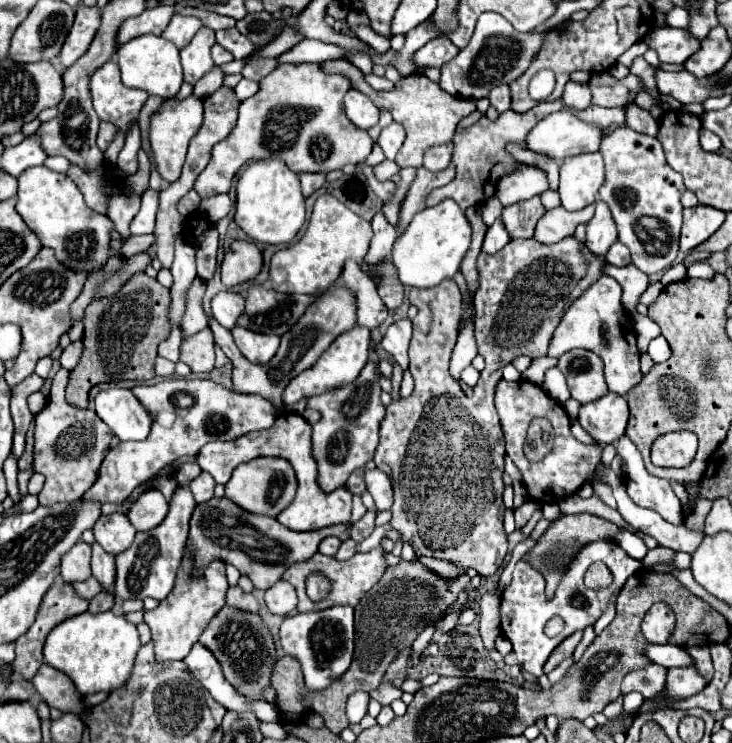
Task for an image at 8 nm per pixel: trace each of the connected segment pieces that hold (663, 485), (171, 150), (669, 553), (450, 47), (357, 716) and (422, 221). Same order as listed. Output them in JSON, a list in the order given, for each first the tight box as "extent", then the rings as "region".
[{"extent":[616,436,684,524],"region":[[[622,436],[616,442],[616,450],[626,460],[626,490],[634,504],[658,512],[670,524],[684,524],[680,500],[670,488],[670,482],[646,472],[640,452],[634,448],[634,442]]]},{"extent":[150,96,202,182],"region":[[[188,96],[186,100],[168,100],[162,104],[162,108],[156,114],[152,114],[150,122],[152,122],[150,124],[150,144],[152,144],[158,172],[166,182],[174,182],[178,180],[182,172],[188,142],[202,124],[202,100],[194,96]]]},{"extent":[642,546,674,568],"region":[[[658,546],[658,550],[648,550],[648,556],[642,560],[642,564],[648,568],[648,566],[654,566],[654,564],[666,564],[670,566],[670,562],[674,560],[674,550],[670,548],[664,548],[664,546]]]},{"extent":[414,40,460,68],"region":[[[430,40],[430,44],[424,44],[422,50],[414,52],[414,64],[416,66],[430,66],[430,68],[442,68],[446,62],[450,62],[460,50],[450,40]]]},{"extent":[346,692,368,724],"region":[[[354,692],[346,703],[346,716],[350,724],[358,724],[367,714],[368,694],[366,692]]]},{"extent":[392,198,470,288],"region":[[[446,198],[436,206],[424,208],[412,218],[410,226],[400,238],[396,238],[392,248],[392,262],[398,268],[400,282],[414,288],[432,288],[442,280],[452,280],[460,270],[460,262],[470,246],[470,238],[470,222],[454,200]]]}]

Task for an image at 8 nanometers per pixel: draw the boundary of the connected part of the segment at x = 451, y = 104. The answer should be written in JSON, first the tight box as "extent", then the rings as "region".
{"extent":[322,58,476,168],"region":[[[338,58],[338,60],[328,60],[322,62],[322,72],[334,72],[334,74],[342,74],[348,80],[352,80],[352,88],[360,90],[362,94],[366,94],[378,108],[384,108],[392,114],[392,118],[404,126],[406,130],[406,140],[396,156],[396,164],[398,166],[414,166],[420,168],[422,166],[422,158],[424,152],[430,146],[440,146],[440,144],[448,144],[454,138],[454,130],[456,124],[468,116],[470,112],[476,110],[476,102],[474,100],[462,100],[462,98],[454,98],[448,92],[442,92],[442,88],[438,88],[436,82],[428,80],[424,74],[412,74],[408,78],[402,78],[394,90],[390,92],[378,92],[374,90],[366,80],[364,74],[346,58]]]}

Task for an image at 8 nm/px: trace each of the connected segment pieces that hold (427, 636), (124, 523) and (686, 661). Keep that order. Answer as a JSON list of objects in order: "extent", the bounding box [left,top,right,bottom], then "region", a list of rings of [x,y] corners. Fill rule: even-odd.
[{"extent":[412,626,435,655],"region":[[[427,626],[416,638],[412,644],[412,650],[419,655],[422,655],[423,651],[428,647],[432,640],[435,626]]]},{"extent":[94,512,134,556],"region":[[[114,512],[110,516],[100,516],[94,524],[94,536],[96,542],[112,556],[118,556],[120,552],[128,550],[134,540],[134,526],[122,512]]]},{"extent":[646,644,694,668],"region":[[[650,644],[646,648],[646,656],[654,664],[660,664],[664,668],[694,666],[694,658],[684,648],[678,648],[678,646],[672,646],[672,644]]]}]

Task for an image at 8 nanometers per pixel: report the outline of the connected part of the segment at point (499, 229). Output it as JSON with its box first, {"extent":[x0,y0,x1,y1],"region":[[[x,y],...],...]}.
{"extent":[482,220,510,254],"region":[[[496,220],[496,222],[488,228],[488,232],[486,232],[482,252],[486,252],[486,254],[494,254],[494,252],[498,252],[500,248],[504,248],[508,242],[510,242],[510,236],[508,236],[504,224],[502,224],[500,220]]]}

